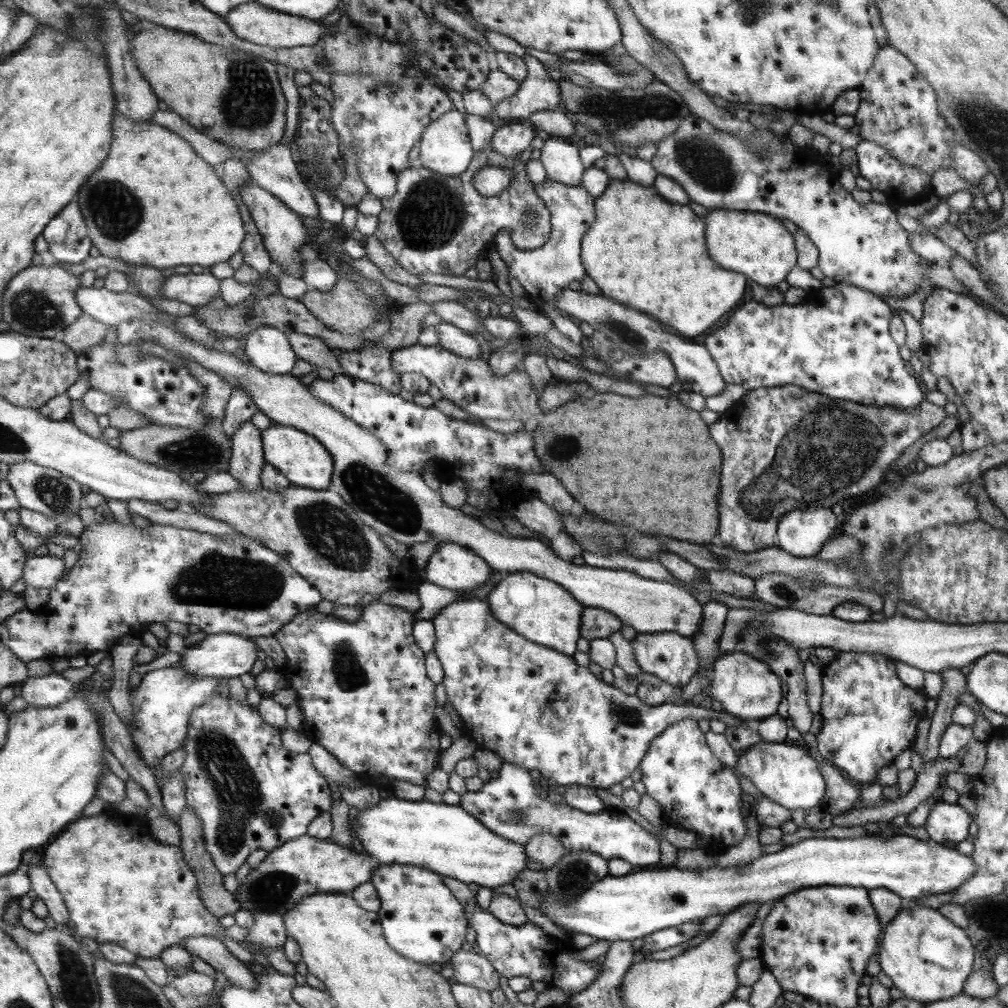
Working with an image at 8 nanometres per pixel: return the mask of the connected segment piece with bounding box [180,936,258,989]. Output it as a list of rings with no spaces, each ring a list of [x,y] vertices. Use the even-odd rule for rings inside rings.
[[[194,936],[194,938],[184,938],[180,945],[213,966],[216,971],[223,974],[229,984],[239,985],[240,988],[258,988],[254,973],[246,967],[244,962],[228,951],[221,939],[214,936]]]

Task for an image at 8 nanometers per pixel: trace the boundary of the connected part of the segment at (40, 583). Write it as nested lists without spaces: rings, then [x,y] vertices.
[[[48,554],[35,556],[28,560],[24,572],[27,586],[34,588],[54,588],[66,574],[66,560],[64,557]]]

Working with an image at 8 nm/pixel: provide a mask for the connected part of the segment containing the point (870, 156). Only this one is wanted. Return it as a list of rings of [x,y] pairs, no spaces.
[[[862,140],[855,146],[858,158],[858,168],[860,176],[870,181],[873,190],[879,190],[886,195],[887,205],[892,209],[905,205],[912,205],[924,201],[933,194],[933,184],[931,176],[915,168],[910,164],[899,162],[894,155],[883,145],[876,144],[873,140]]]

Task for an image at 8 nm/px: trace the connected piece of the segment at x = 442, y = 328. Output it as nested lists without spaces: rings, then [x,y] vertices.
[[[441,322],[434,326],[438,333],[438,345],[467,358],[481,358],[481,345],[470,333],[460,330],[456,325]]]

